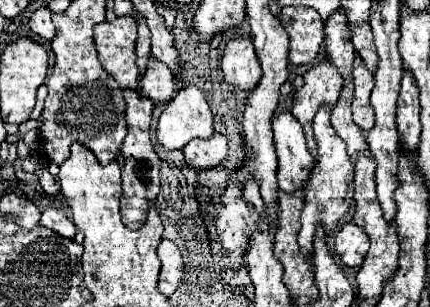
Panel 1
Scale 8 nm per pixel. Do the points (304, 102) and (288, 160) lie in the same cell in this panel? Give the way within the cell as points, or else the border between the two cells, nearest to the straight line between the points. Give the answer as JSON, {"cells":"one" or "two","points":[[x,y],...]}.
{"cells":"two","points":[[291,112],[294,118],[297,118],[298,122],[301,123],[307,147],[314,155],[314,158]]}

